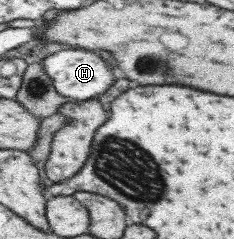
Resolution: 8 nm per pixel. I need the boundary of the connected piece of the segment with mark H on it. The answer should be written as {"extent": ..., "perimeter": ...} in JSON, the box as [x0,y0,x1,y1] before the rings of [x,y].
{"extent":[42,48,118,100],"perimeter":[[[82,48],[58,51],[51,49],[42,59],[42,64],[44,64],[44,72],[52,80],[52,86],[54,86],[56,93],[66,97],[68,100],[96,99],[110,89],[118,75],[118,73],[112,73],[112,69],[114,69],[112,63],[106,63],[100,55]]]}

